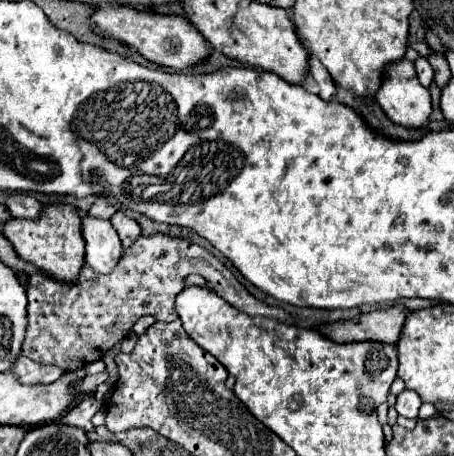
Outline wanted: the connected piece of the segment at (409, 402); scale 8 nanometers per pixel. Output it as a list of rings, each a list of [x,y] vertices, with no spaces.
[[[404,390],[398,394],[398,402],[396,402],[396,410],[400,416],[406,416],[406,418],[418,418],[418,408],[422,406],[422,400],[416,392],[412,390]]]

